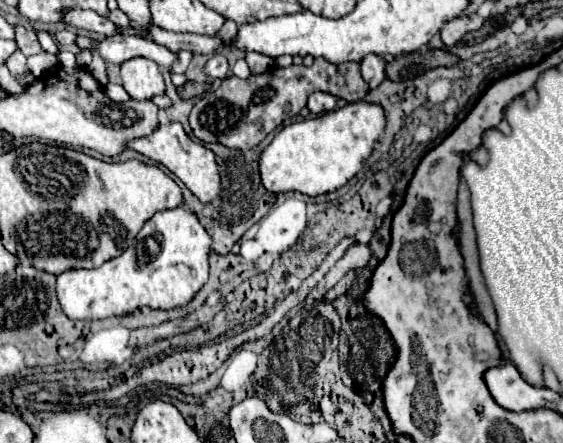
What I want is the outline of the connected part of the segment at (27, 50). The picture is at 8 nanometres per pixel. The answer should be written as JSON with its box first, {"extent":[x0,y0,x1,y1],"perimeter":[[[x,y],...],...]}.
{"extent":[16,26,44,54],"perimeter":[[[16,26],[16,44],[24,54],[40,54],[44,52],[34,30],[26,30],[24,26]]]}

